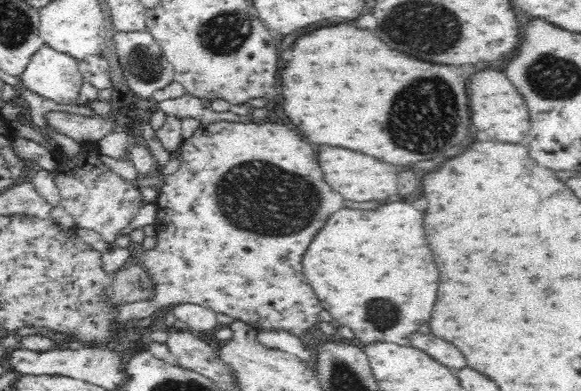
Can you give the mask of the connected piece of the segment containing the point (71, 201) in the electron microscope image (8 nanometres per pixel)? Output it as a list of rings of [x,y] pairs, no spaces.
[[[45,119],[43,125],[35,123],[35,127],[41,137],[46,137],[46,139],[39,139],[37,143],[45,147],[53,159],[53,167],[45,169],[45,171],[51,175],[51,179],[59,191],[59,206],[73,217],[79,228],[93,229],[93,227],[97,227],[97,233],[101,233],[101,239],[107,245],[107,249],[100,252],[105,272],[110,274],[121,269],[132,258],[129,250],[119,247],[116,241],[123,231],[127,231],[131,227],[131,223],[137,219],[142,208],[142,195],[139,189],[103,162],[101,157],[105,155],[105,152],[101,150],[99,140],[81,139],[80,142],[77,142],[79,149],[75,153],[67,153],[65,145],[61,145],[57,141],[57,137],[61,135],[59,128],[55,124],[51,124],[49,119]]]

